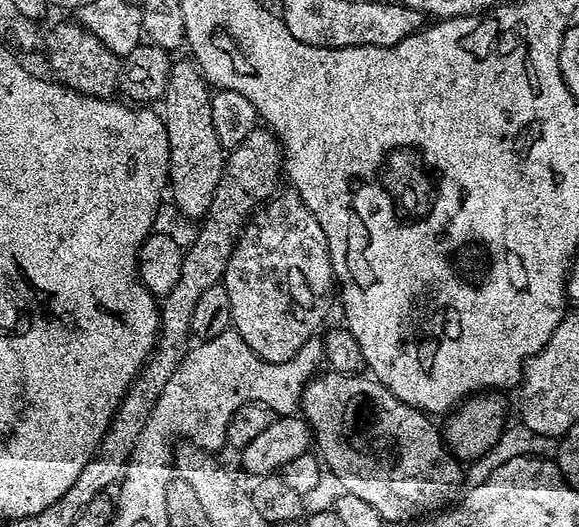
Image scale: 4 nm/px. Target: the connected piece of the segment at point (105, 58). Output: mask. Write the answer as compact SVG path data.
M76 21L61 22L53 31L46 33L43 46L49 49L49 66L54 70L56 81L69 86L80 94L96 98L112 99L121 85L123 62L115 52L108 50L95 35L87 31Z

